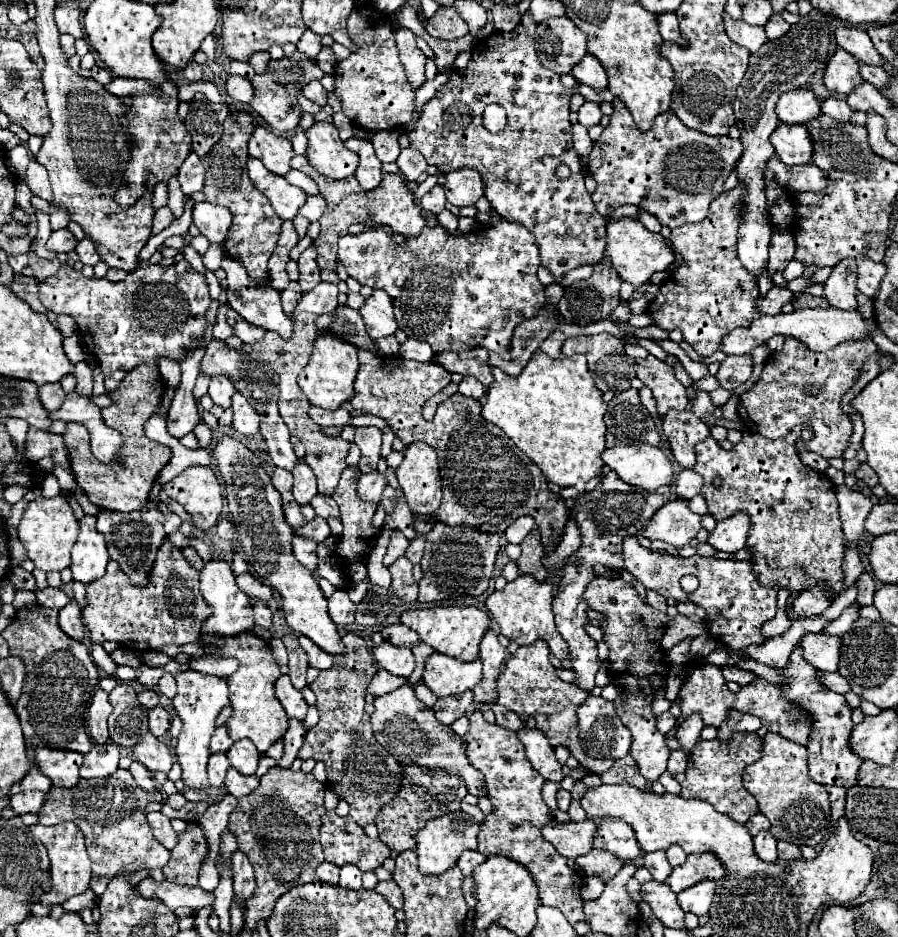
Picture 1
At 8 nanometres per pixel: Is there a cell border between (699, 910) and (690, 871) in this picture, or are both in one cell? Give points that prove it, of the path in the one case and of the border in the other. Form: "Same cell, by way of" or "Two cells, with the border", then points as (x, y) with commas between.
Two cells, with the border (677, 895), (695, 886), (698, 882), (706, 880), (716, 881)

